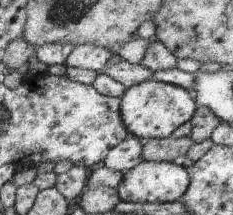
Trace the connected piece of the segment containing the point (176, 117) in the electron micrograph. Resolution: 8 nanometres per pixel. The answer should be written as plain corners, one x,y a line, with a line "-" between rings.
155,79
131,86
120,98
121,122
124,122
127,132
142,142
149,139
169,138
179,126
191,120
196,107
197,104
190,92
180,86

